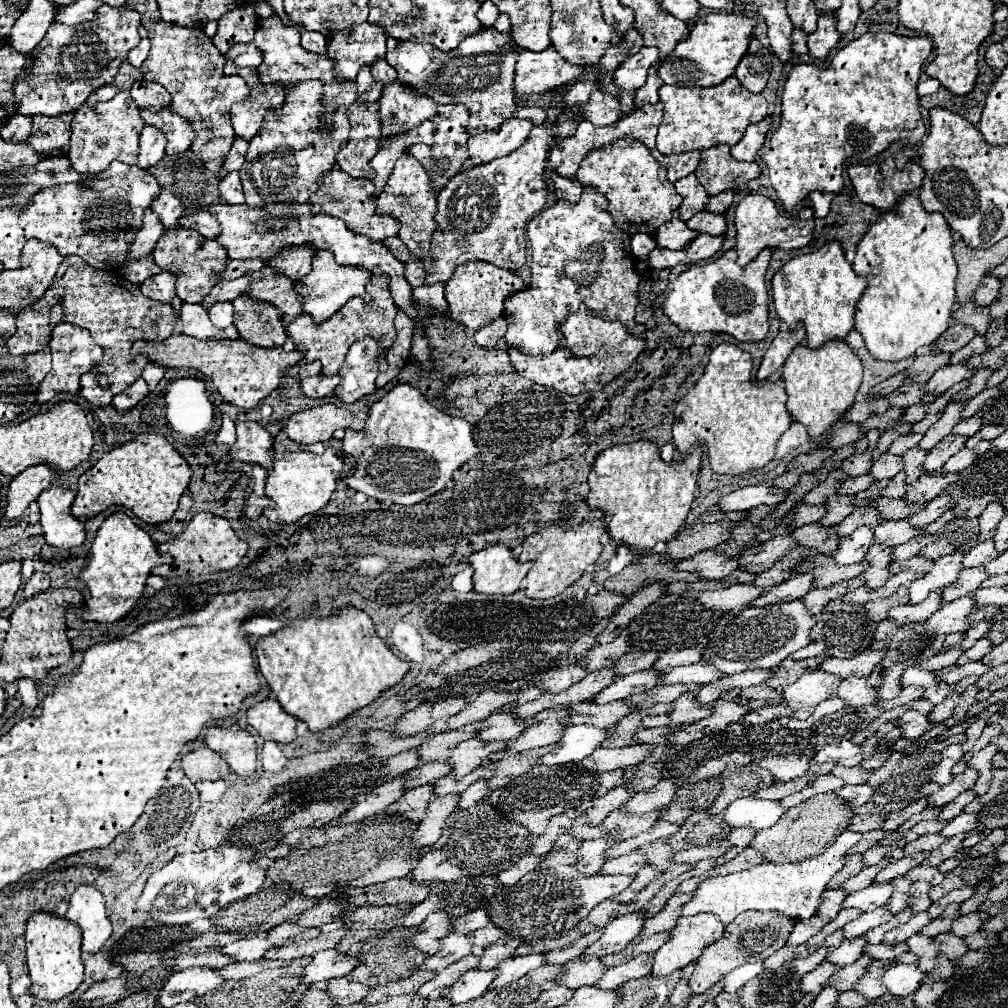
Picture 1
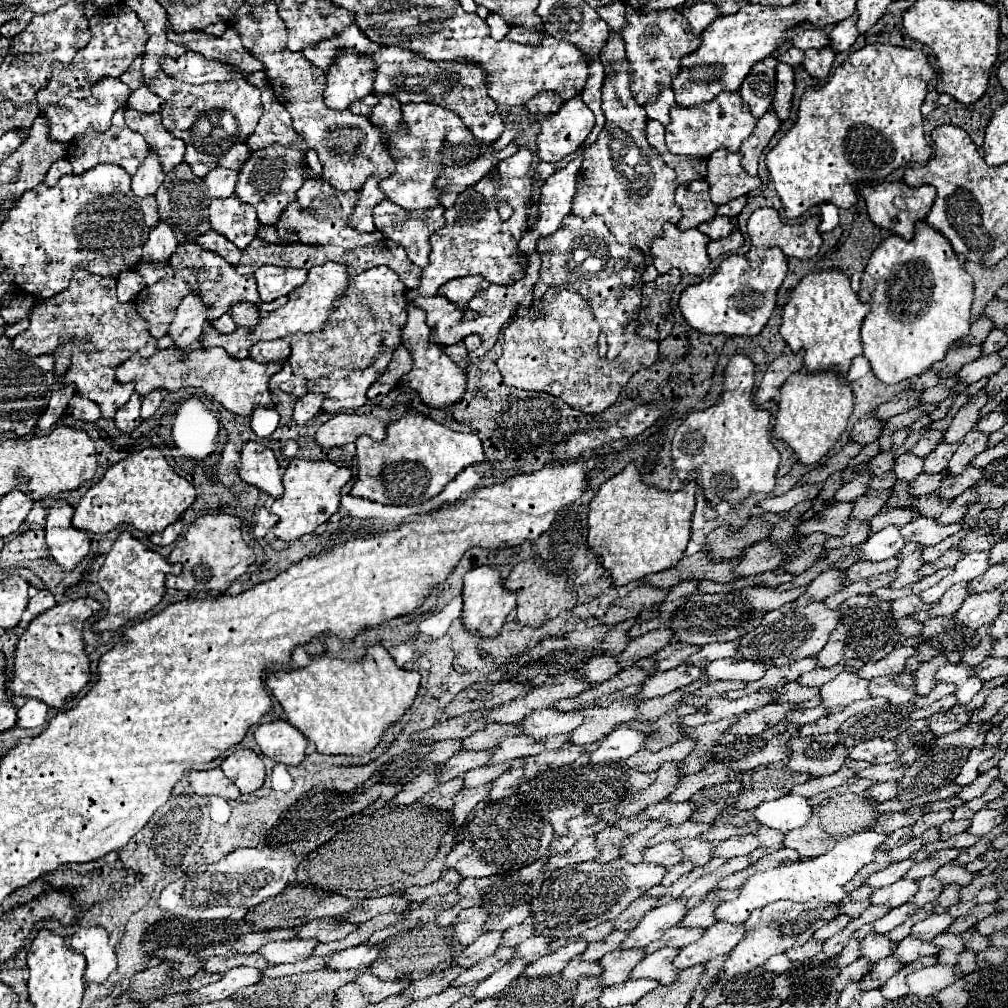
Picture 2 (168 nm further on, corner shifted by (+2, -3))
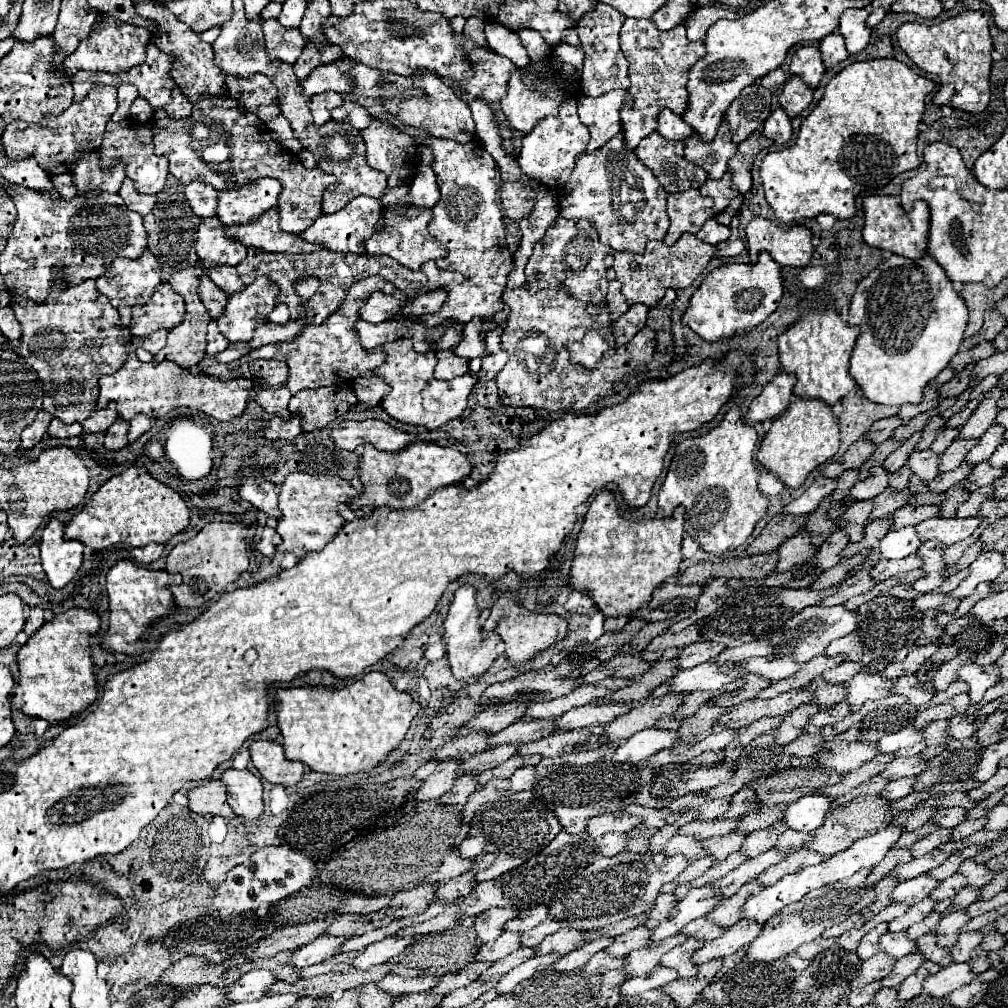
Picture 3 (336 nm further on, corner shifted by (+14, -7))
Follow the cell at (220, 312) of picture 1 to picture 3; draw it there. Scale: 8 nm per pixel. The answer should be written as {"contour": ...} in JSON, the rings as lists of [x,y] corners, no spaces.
{"contour":[[[210,321],[210,325],[208,325],[208,349],[206,349],[206,355],[214,357],[220,351],[224,351],[226,347],[228,347],[228,339],[218,331],[216,323]]]}

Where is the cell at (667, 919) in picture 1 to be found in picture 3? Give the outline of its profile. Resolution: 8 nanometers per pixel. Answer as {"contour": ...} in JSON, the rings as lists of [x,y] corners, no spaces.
{"contour":[[[750,881],[746,883],[736,895],[728,897],[720,907],[716,907],[714,911],[710,911],[706,917],[708,919],[714,919],[718,925],[724,925],[724,927],[730,927],[734,923],[738,923],[740,919],[744,919],[744,913],[742,913],[742,905],[746,903],[746,899],[750,895],[754,895],[756,891],[762,891],[764,885],[760,885],[758,881]]]}

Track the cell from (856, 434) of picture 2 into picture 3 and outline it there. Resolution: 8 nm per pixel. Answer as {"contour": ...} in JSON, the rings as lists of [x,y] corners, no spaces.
{"contour":[[[900,417],[880,419],[880,421],[876,421],[876,425],[872,425],[872,427],[870,427],[870,431],[868,431],[866,439],[874,441],[874,443],[884,443],[884,441],[892,439],[892,435],[894,435],[894,431],[896,431],[896,427],[900,427],[902,423],[904,423],[904,419],[900,419]]]}

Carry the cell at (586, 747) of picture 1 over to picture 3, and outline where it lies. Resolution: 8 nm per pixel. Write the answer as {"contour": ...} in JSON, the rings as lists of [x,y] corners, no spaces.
{"contour":[[[652,727],[632,735],[622,747],[618,747],[614,757],[620,763],[640,763],[662,749],[674,747],[678,741],[680,741],[680,735],[676,731],[664,731],[664,729]]]}

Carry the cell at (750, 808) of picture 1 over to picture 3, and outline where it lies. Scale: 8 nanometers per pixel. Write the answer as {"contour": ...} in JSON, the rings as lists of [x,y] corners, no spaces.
{"contour":[[[820,793],[806,795],[806,797],[798,799],[796,803],[786,805],[782,821],[786,821],[790,829],[812,833],[814,829],[818,829],[824,823],[824,817],[828,815],[832,803],[834,803],[832,797],[826,797]]]}

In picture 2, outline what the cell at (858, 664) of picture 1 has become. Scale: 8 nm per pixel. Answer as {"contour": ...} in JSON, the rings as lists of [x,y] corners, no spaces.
{"contour":[[[896,647],[884,659],[880,659],[876,663],[868,663],[862,669],[858,669],[856,675],[862,675],[862,679],[872,679],[872,677],[880,677],[880,675],[886,675],[886,677],[898,675],[904,669],[904,663],[912,653],[914,653],[914,647]]]}

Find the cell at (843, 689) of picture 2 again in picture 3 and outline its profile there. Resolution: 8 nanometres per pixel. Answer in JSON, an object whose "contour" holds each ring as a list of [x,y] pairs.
{"contour":[[[858,673],[850,683],[846,683],[848,699],[852,711],[858,711],[868,699],[882,699],[892,695],[894,681],[882,677],[882,673]]]}

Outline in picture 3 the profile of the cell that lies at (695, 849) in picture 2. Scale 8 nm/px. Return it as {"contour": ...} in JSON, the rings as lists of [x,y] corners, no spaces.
{"contour":[[[732,831],[730,835],[724,835],[724,837],[712,837],[712,839],[706,839],[704,841],[704,851],[706,855],[714,857],[714,859],[726,859],[730,853],[738,853],[742,843],[746,839],[746,833],[742,831]]]}

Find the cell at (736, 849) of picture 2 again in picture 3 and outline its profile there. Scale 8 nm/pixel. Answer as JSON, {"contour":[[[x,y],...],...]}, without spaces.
{"contour":[[[776,821],[770,829],[764,829],[764,831],[754,831],[750,833],[750,837],[744,841],[742,845],[742,853],[746,853],[748,857],[756,857],[768,849],[772,849],[778,841],[778,835],[784,833],[788,827],[786,823],[782,821]]]}

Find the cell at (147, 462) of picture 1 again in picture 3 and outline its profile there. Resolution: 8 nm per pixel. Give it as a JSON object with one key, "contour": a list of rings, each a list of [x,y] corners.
{"contour":[[[128,467],[92,495],[90,503],[66,525],[64,537],[82,541],[92,551],[104,551],[116,543],[144,547],[152,541],[168,543],[176,533],[186,531],[188,523],[188,507],[174,489],[156,481],[144,467]]]}

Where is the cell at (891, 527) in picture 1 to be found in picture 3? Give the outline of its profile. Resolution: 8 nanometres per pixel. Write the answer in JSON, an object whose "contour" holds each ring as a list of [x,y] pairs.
{"contour":[[[936,517],[936,519],[926,519],[926,521],[918,523],[916,531],[918,531],[920,539],[924,539],[924,541],[936,539],[944,545],[952,545],[952,543],[958,543],[958,541],[970,537],[980,527],[980,523],[982,523],[980,517],[966,517],[966,519]]]}

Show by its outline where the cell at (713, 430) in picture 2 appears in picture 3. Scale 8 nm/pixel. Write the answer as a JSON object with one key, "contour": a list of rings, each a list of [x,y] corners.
{"contour":[[[730,409],[710,433],[674,445],[672,465],[658,493],[658,507],[662,517],[670,517],[682,505],[686,509],[684,529],[706,553],[722,557],[748,543],[756,523],[768,511],[768,499],[758,491],[760,471],[752,459],[756,441],[758,433],[744,423],[740,409]]]}

